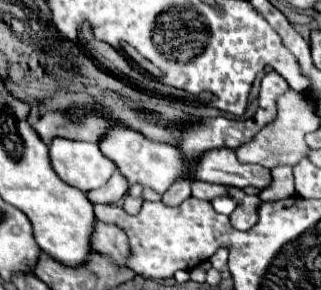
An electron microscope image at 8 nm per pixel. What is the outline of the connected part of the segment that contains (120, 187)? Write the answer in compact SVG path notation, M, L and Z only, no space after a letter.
M115 171L105 187L89 191L87 197L91 203L117 203L119 199L123 199L123 195L127 195L127 191L129 191L127 179L119 171Z

